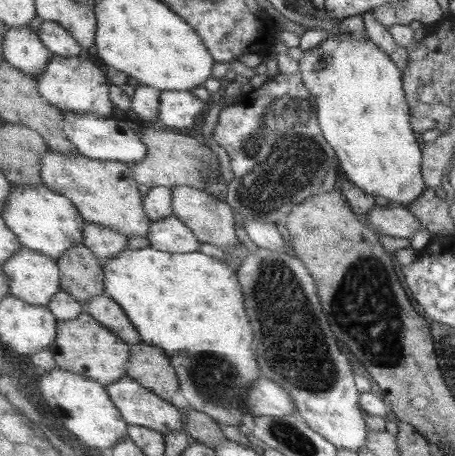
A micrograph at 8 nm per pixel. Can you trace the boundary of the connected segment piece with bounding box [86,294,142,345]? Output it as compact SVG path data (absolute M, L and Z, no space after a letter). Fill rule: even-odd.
M109 295L92 298L86 304L86 312L91 313L105 328L112 330L130 345L142 342L136 326Z

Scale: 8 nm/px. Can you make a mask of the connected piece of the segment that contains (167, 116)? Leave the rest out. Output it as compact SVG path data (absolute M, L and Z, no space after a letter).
M164 90L160 96L159 119L161 126L184 132L195 126L197 114L207 105L188 90Z

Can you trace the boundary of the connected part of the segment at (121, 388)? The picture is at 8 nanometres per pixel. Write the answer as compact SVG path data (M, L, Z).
M128 374L106 389L129 426L152 428L163 436L169 431L186 432L182 412Z

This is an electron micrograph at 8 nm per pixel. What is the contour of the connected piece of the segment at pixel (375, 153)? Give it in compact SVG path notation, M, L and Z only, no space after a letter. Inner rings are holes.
M333 35L304 52L300 72L317 99L321 129L327 142L336 150L340 168L347 178L365 192L383 196L408 209L408 204L415 202L427 188L422 173L423 142L412 126L402 70L371 39L353 40L353 37Z

